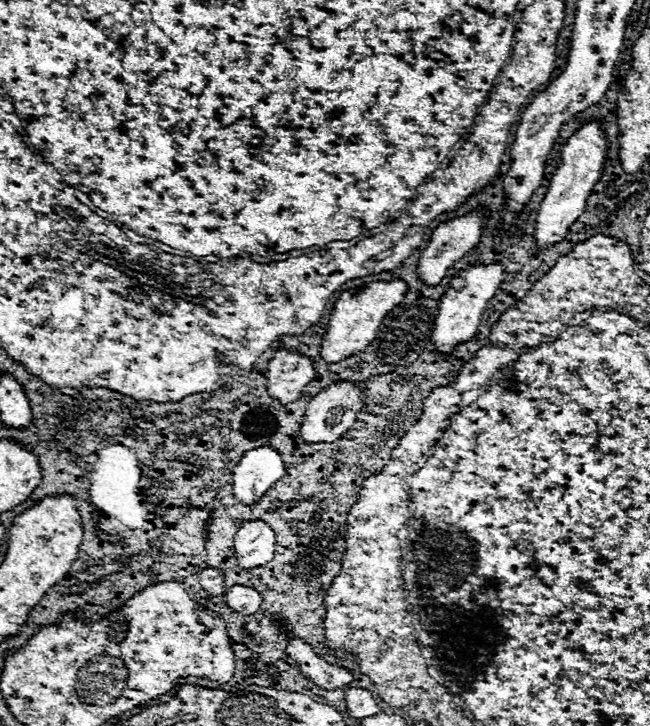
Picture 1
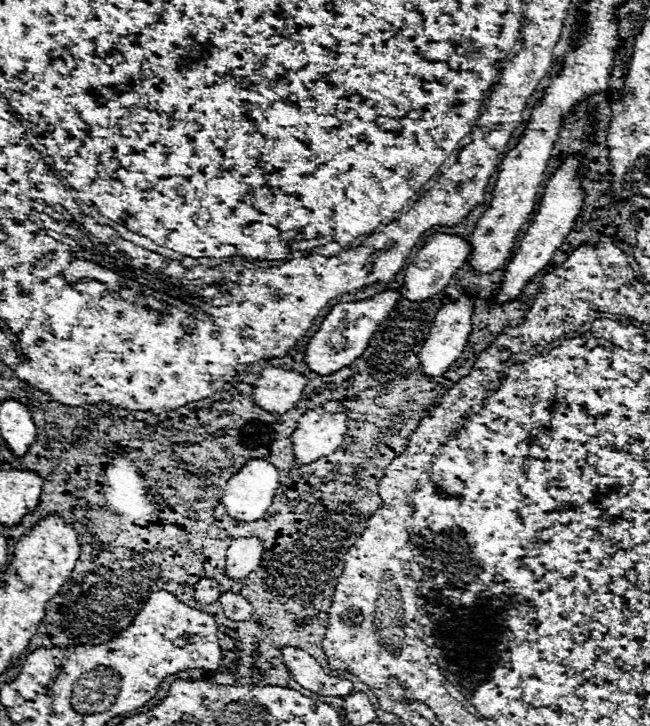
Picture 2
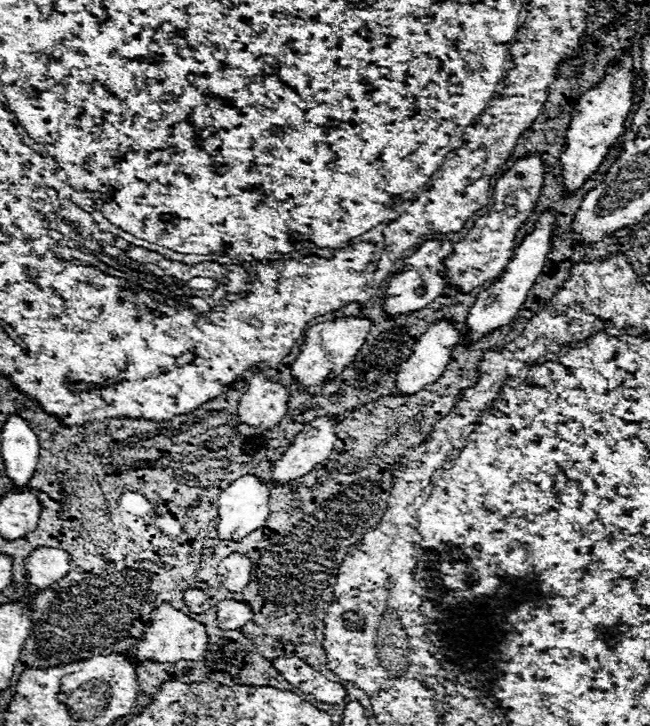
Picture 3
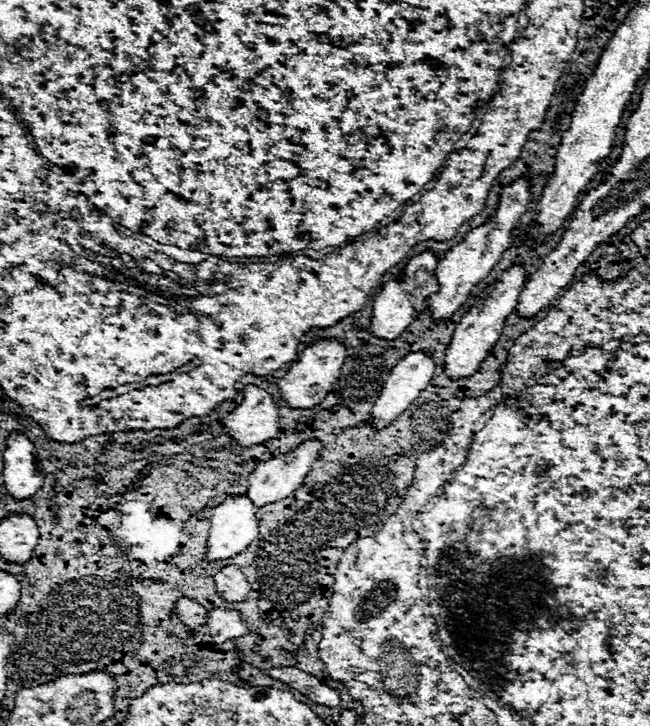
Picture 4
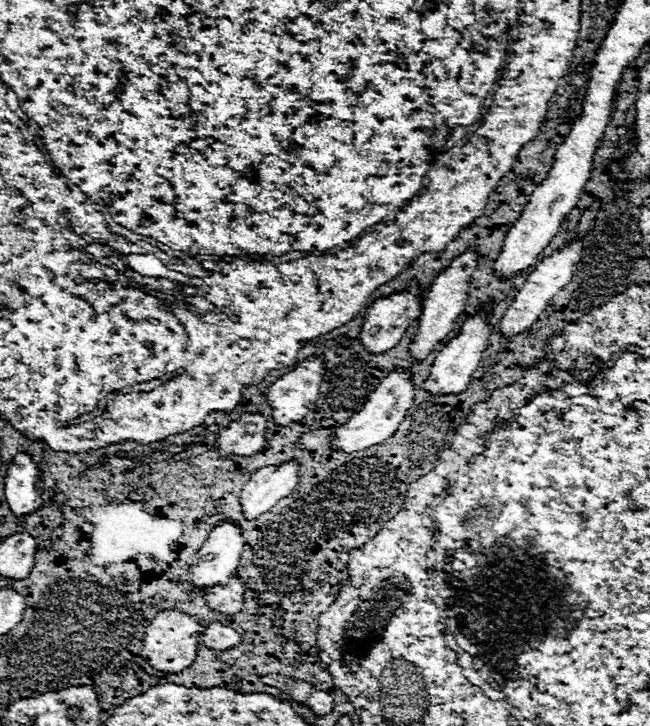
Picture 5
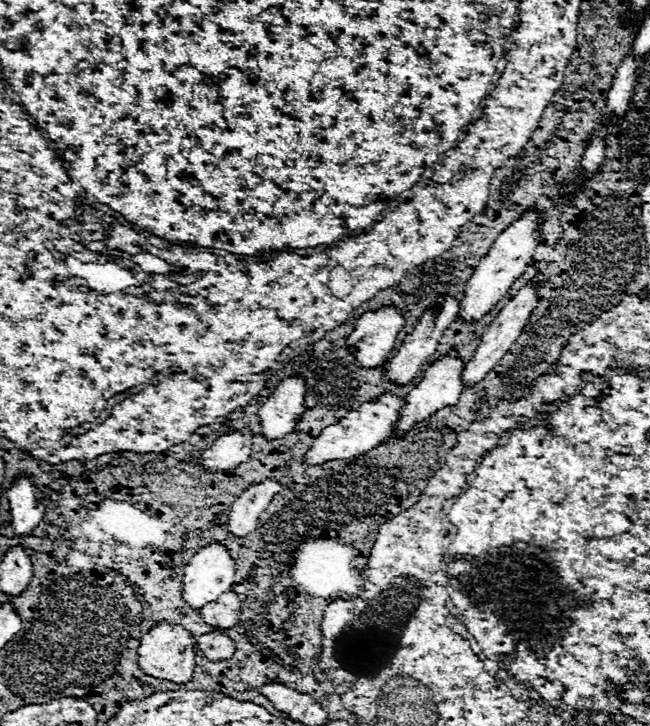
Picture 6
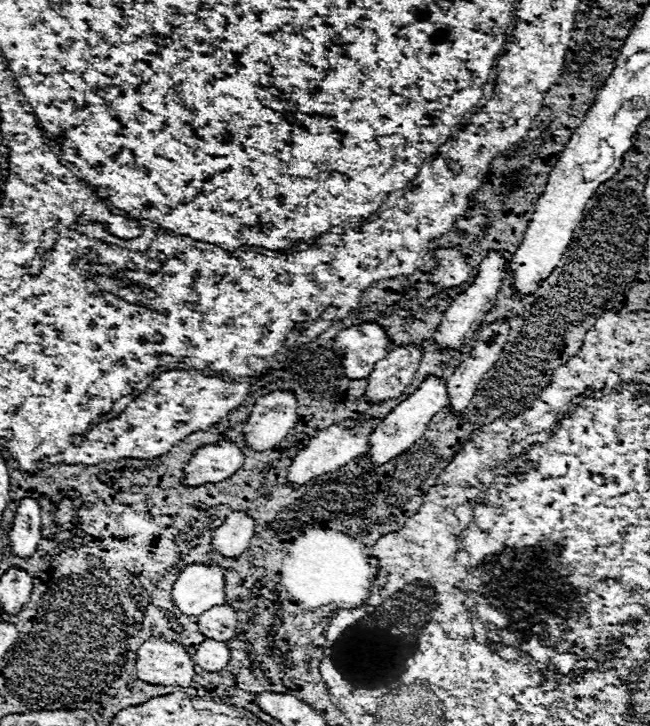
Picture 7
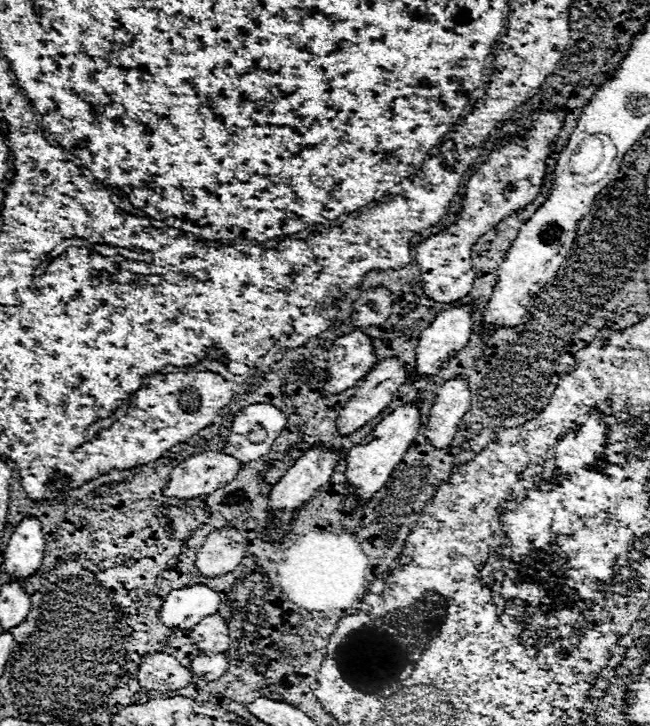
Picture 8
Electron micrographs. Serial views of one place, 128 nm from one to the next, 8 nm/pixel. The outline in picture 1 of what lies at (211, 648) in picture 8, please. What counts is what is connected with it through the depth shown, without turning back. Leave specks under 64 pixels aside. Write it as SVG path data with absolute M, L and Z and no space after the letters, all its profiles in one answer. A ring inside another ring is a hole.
M242 522L234 536L234 552L240 568L264 566L272 560L276 550L276 536L272 528L262 522Z

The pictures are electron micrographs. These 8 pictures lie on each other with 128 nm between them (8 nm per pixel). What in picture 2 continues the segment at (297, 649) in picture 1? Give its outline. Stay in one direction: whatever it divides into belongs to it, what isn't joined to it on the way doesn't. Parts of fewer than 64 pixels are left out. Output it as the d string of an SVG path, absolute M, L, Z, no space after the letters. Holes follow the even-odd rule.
M282 648L282 660L286 660L294 680L318 696L348 696L352 692L348 678L328 676L324 668L300 648Z

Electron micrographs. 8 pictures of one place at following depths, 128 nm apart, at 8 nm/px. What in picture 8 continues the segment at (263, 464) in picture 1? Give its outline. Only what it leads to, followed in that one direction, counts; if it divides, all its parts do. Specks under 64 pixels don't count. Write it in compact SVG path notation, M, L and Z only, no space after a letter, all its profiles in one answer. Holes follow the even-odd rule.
M190 584L172 590L160 610L160 620L166 626L192 628L204 616L218 612L220 596L204 584Z

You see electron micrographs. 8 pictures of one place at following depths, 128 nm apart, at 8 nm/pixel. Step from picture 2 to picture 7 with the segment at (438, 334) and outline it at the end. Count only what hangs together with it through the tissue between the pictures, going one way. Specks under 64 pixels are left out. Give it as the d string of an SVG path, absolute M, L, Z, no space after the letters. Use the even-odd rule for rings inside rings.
M356 414L354 418L346 418L344 422L340 424L334 424L326 430L320 430L306 448L302 448L294 460L292 460L292 466L290 466L290 472L288 472L288 480L292 484L304 484L308 480L312 480L314 476L320 476L320 474L326 474L326 472L334 472L338 470L340 466L348 464L350 460L362 456L368 452L370 448L370 436L372 432L378 428L380 420L378 418L370 418L366 414Z

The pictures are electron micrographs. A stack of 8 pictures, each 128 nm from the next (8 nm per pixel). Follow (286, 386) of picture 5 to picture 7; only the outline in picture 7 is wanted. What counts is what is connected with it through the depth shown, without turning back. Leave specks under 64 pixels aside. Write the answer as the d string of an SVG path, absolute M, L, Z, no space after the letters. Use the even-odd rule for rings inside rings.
M276 390L262 396L244 424L244 442L254 450L268 450L282 442L298 422L294 392Z

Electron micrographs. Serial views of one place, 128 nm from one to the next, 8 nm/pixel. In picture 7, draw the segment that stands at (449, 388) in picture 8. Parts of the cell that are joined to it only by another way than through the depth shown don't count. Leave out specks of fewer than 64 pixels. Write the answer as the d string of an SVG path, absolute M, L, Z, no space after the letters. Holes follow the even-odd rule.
M496 320L478 332L474 350L460 366L456 366L454 374L448 378L448 396L452 400L448 408L450 412L458 414L468 408L478 382L498 362L500 352L508 340L508 334L510 326L506 320Z

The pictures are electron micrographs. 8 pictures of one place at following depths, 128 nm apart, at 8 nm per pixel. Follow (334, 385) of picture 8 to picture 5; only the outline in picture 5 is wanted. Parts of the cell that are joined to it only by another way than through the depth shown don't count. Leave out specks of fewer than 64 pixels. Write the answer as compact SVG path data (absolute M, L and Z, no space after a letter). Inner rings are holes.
M410 282L408 288L404 292L394 292L386 298L378 298L370 308L368 308L368 314L364 318L364 324L362 324L362 332L360 332L360 340L362 344L370 350L370 352L386 352L390 348L394 348L400 338L404 336L406 328L420 318L420 312L422 312L422 302L420 302L420 286L416 282Z

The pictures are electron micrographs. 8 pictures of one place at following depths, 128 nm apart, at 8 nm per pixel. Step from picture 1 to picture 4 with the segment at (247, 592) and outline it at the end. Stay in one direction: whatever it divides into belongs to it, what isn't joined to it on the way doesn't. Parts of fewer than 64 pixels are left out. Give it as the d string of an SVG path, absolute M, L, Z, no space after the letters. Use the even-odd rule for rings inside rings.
M214 608L208 616L208 630L216 644L222 644L226 640L238 638L248 634L248 626L242 622L238 610L226 610L226 608Z

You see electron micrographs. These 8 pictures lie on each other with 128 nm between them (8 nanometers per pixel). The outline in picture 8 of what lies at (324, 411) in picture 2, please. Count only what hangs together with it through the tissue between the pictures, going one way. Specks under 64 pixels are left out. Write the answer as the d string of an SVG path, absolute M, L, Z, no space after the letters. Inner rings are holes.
M236 528L214 530L198 552L196 568L204 576L220 576L224 572L232 572L244 558L246 546L248 540Z

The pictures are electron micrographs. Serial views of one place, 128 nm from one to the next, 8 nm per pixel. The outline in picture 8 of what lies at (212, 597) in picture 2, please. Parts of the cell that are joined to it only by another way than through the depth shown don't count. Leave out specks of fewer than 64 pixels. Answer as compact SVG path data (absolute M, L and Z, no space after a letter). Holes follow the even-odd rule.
M154 652L142 656L138 668L140 686L146 690L170 692L178 688L186 688L192 682L192 672L184 668L172 654Z

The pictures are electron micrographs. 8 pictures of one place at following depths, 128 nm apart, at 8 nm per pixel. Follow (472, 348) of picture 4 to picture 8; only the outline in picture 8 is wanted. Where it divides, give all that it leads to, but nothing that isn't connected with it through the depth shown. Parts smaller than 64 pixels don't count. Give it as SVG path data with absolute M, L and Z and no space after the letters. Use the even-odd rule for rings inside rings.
M404 404L404 406L396 408L392 414L388 414L386 418L382 418L376 424L376 428L348 452L346 478L354 486L356 494L362 498L362 502L368 502L372 498L372 494L378 492L378 488L390 478L394 466L402 460L402 456L406 454L406 450L410 448L414 438L418 436L420 426L422 426L420 404Z

